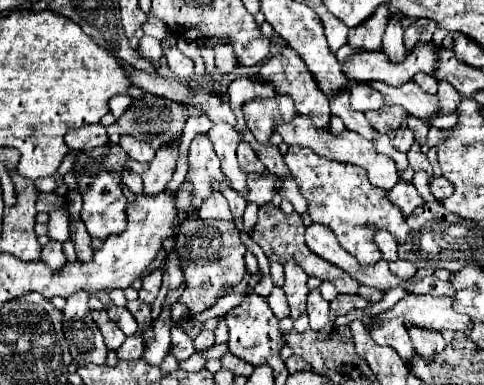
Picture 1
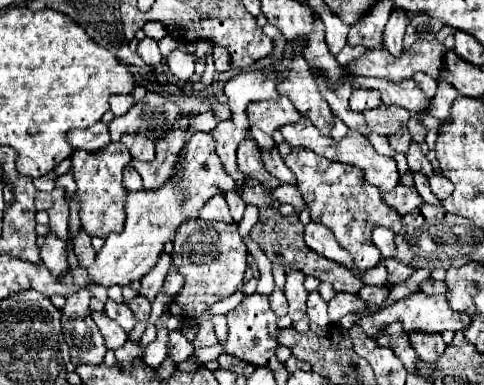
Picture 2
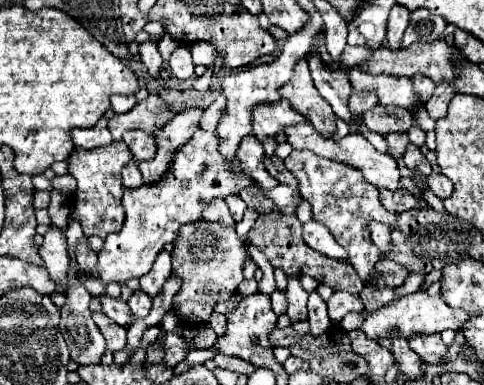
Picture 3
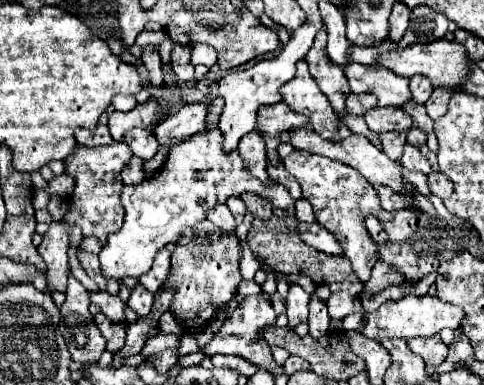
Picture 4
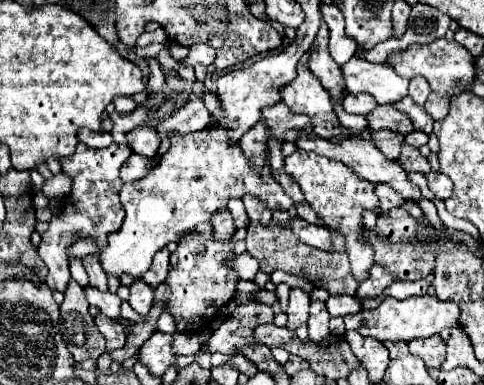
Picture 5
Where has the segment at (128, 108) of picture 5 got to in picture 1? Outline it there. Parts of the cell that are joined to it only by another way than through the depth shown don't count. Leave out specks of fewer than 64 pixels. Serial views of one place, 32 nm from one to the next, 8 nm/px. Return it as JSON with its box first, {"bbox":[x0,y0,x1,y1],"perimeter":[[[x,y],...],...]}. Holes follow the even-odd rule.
{"bbox":[110,94,132,118],"perimeter":[[[128,94],[112,96],[110,98],[110,112],[114,114],[114,118],[120,118],[128,110],[130,104],[132,104],[132,96],[128,96]]]}

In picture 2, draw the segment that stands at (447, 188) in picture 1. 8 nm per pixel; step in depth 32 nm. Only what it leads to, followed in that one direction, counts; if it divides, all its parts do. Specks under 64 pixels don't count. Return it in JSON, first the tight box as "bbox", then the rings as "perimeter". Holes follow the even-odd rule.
{"bbox":[428,174,452,198],"perimeter":[[[432,174],[432,176],[428,178],[428,182],[430,182],[430,188],[434,190],[434,194],[436,194],[438,198],[446,198],[446,196],[452,192],[452,184],[450,184],[444,176],[440,176],[440,174]]]}

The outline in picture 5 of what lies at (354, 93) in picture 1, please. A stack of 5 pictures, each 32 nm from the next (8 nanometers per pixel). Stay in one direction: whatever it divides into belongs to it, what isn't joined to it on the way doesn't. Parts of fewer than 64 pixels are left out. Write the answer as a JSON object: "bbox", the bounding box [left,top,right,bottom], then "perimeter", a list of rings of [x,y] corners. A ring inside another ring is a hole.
{"bbox":[342,94,376,116],"perimeter":[[[346,94],[342,106],[348,114],[366,116],[376,108],[376,100],[372,100],[372,96],[368,96],[368,94]]]}

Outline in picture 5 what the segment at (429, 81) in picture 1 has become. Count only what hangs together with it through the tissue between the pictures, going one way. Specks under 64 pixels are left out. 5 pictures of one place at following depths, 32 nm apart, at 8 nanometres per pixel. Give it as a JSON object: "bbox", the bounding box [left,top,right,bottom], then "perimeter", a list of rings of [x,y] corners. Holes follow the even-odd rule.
{"bbox":[408,76,432,104],"perimeter":[[[416,76],[416,78],[410,80],[410,90],[408,90],[408,92],[410,92],[410,98],[412,98],[416,104],[424,104],[432,90],[430,90],[430,86],[428,86],[428,82],[426,82],[424,78]]]}

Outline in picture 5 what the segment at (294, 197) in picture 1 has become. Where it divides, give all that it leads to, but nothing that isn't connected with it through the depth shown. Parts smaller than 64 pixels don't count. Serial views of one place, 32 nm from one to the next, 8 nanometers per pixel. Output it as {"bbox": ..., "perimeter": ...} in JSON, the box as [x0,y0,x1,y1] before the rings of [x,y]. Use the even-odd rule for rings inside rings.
{"bbox":[100,126,292,278],"perimeter":[[[210,126],[190,134],[172,134],[170,150],[160,156],[150,172],[120,190],[120,202],[126,210],[124,224],[118,232],[108,236],[108,246],[100,252],[100,264],[106,274],[130,274],[140,278],[154,258],[154,254],[168,242],[180,242],[192,234],[198,224],[210,224],[212,216],[226,210],[228,200],[244,198],[246,194],[264,202],[272,212],[292,208],[292,200],[282,192],[280,184],[270,174],[270,164],[256,172],[254,160],[248,158],[240,142],[228,140],[230,130]]]}

